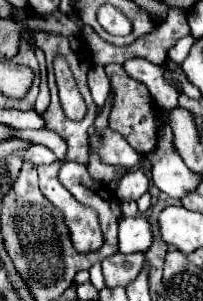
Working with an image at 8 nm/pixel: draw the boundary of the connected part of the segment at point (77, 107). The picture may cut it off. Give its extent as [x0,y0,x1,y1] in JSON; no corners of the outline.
[55,56,87,120]

